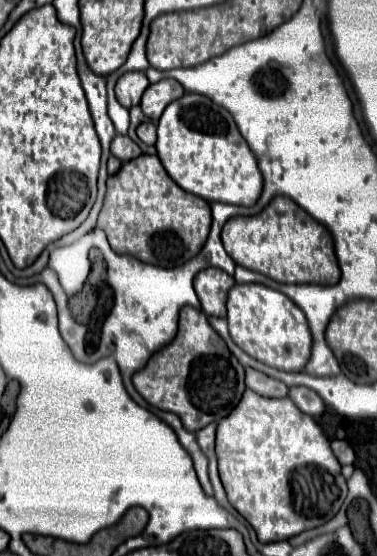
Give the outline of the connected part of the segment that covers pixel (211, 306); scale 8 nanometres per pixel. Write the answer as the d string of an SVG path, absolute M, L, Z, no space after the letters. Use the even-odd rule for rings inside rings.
M205 268L195 276L195 290L201 300L201 308L209 316L227 316L227 294L235 286L233 276L223 272L221 268Z

